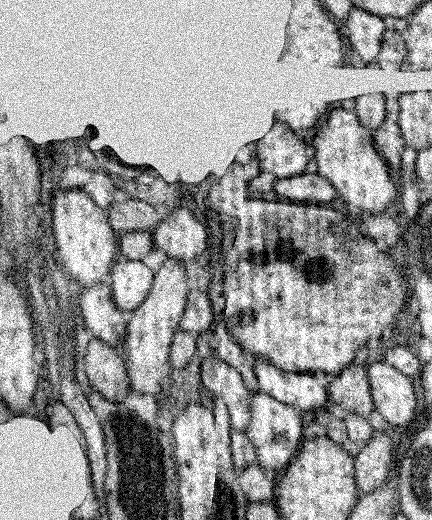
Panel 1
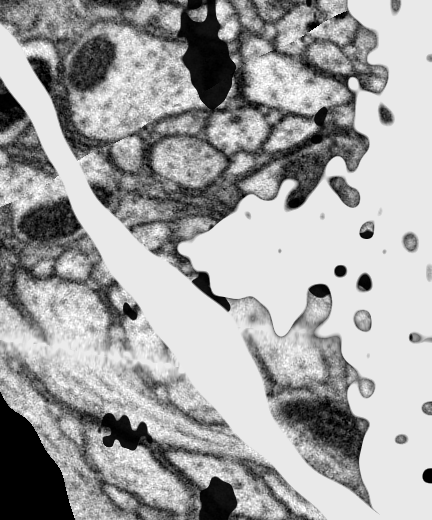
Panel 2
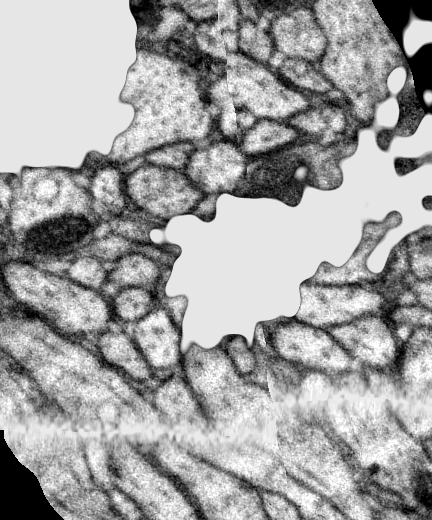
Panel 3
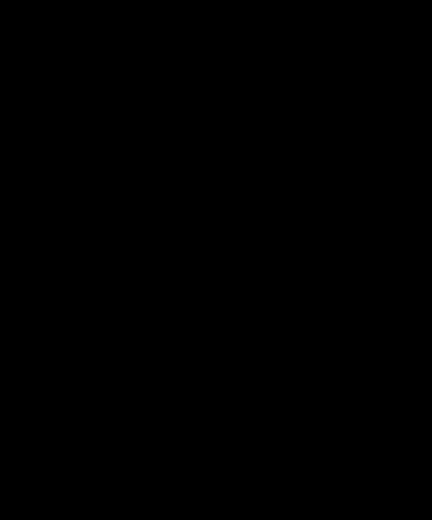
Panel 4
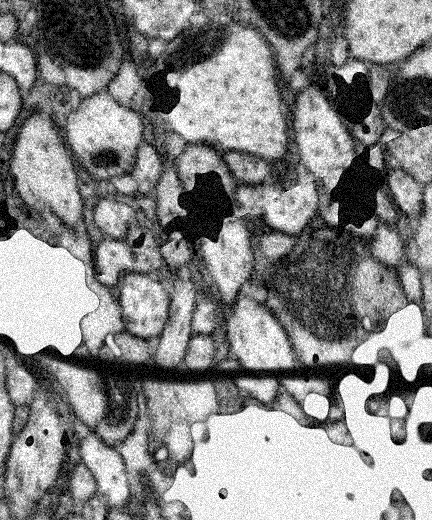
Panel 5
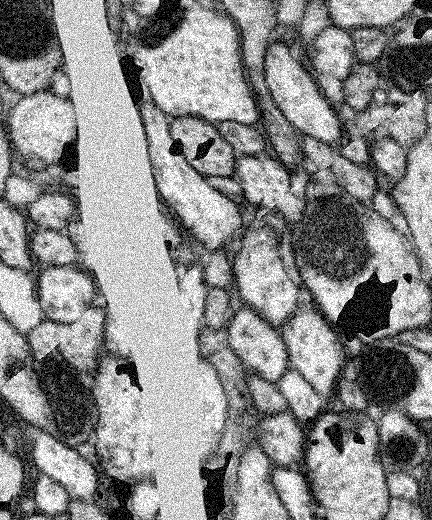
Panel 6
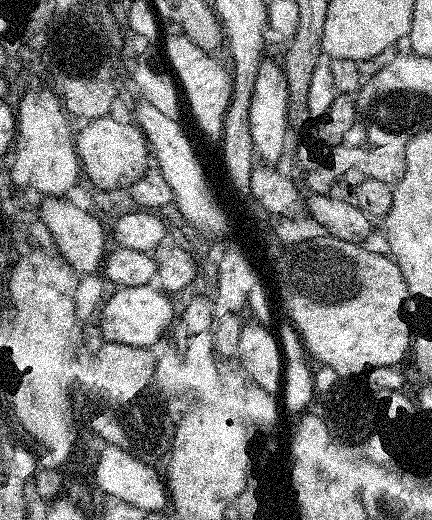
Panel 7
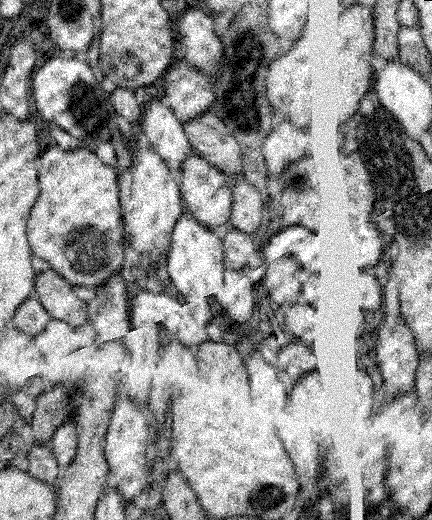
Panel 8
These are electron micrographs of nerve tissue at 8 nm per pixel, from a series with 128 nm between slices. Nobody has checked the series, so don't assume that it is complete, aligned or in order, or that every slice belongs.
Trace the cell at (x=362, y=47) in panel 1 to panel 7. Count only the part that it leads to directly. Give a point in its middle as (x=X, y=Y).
(x=323, y=92)

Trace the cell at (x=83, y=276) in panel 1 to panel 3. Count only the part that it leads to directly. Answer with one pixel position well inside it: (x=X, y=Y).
(x=80, y=311)

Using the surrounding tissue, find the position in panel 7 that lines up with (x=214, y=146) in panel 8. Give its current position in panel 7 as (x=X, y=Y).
(x=260, y=390)

